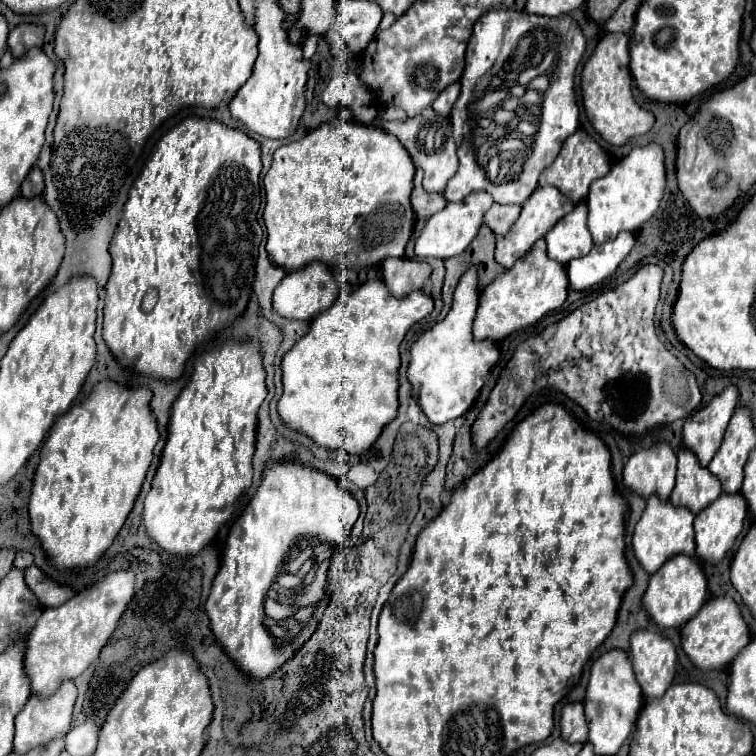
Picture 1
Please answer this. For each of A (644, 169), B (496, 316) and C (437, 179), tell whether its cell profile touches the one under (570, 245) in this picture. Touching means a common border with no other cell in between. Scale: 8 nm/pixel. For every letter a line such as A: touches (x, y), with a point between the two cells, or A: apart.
A: touches (586, 223)
B: touches (550, 256)
C: apart

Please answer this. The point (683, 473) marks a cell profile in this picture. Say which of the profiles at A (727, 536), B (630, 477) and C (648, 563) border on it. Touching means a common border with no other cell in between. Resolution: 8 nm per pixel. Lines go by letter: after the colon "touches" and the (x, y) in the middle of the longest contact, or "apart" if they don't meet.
A: touches (710, 503)
B: touches (675, 474)
C: touches (682, 506)

